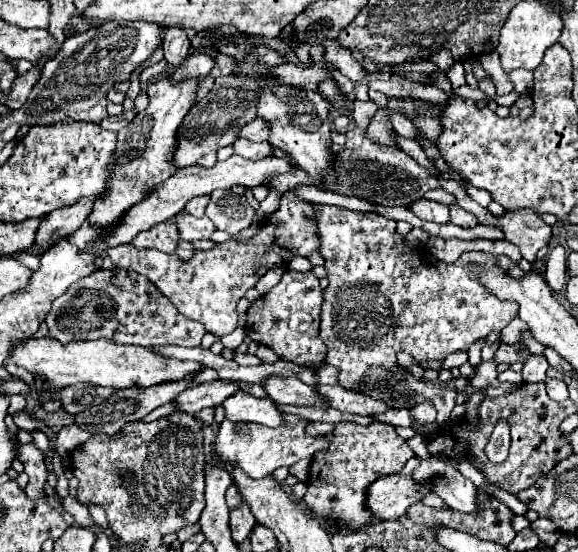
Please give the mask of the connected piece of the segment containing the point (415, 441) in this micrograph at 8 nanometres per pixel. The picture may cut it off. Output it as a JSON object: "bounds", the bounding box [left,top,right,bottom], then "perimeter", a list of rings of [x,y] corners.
{"bounds":[407,435,431,457],"perimeter":[[[415,435],[415,437],[407,439],[407,443],[409,443],[409,447],[413,449],[415,455],[419,455],[419,457],[431,457],[429,451],[427,451],[427,441],[425,441],[423,435]]]}

